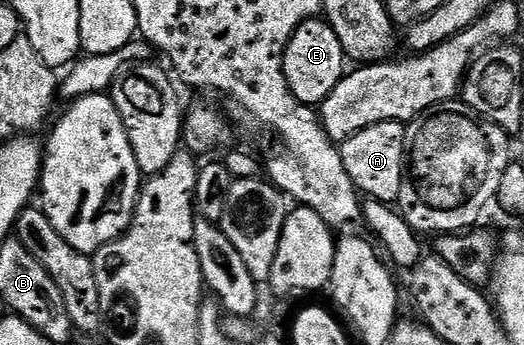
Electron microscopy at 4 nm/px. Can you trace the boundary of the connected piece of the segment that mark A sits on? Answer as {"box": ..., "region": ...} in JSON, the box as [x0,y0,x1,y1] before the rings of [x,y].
{"box":[340,120,406,205],"region":[[[389,120],[376,126],[368,126],[341,141],[340,147],[344,170],[348,170],[348,178],[352,178],[359,193],[371,200],[393,205],[400,194],[402,171],[406,168],[406,124]]]}

